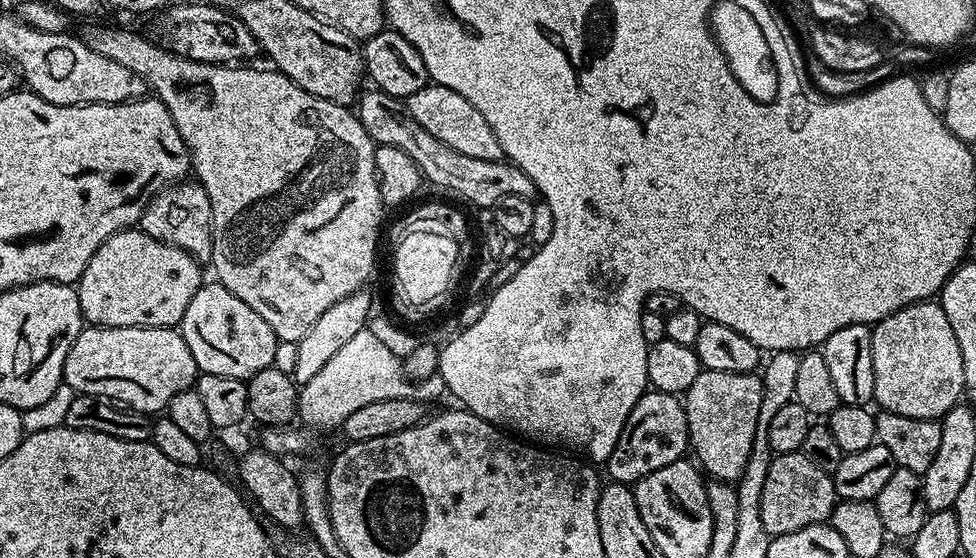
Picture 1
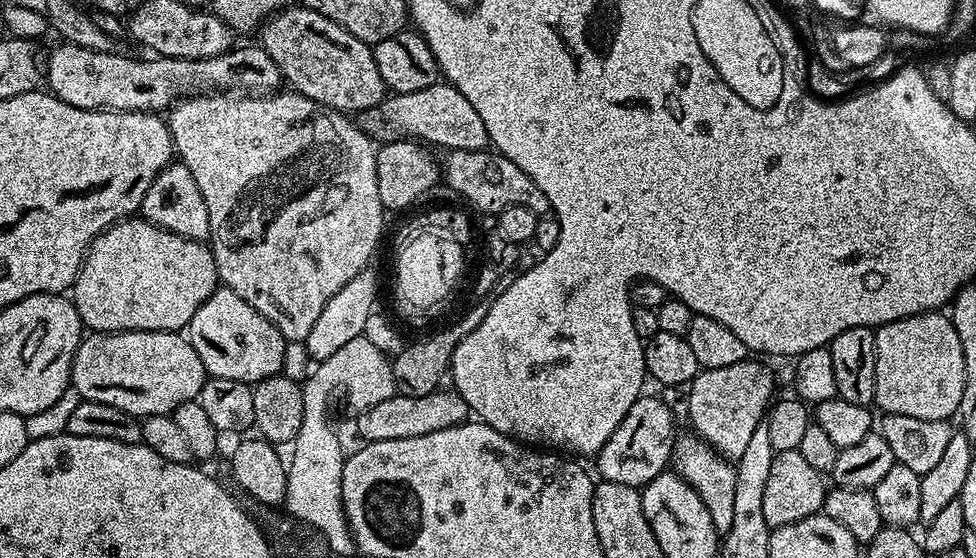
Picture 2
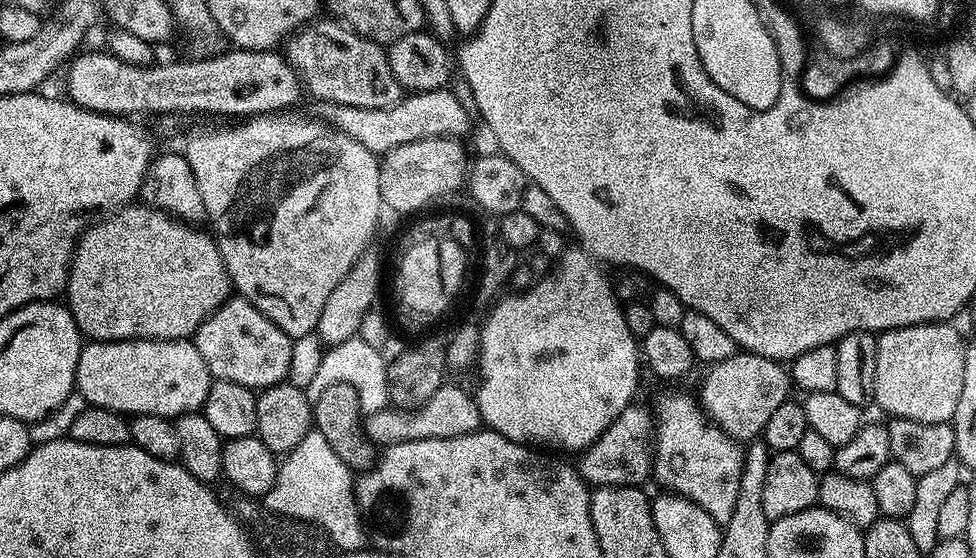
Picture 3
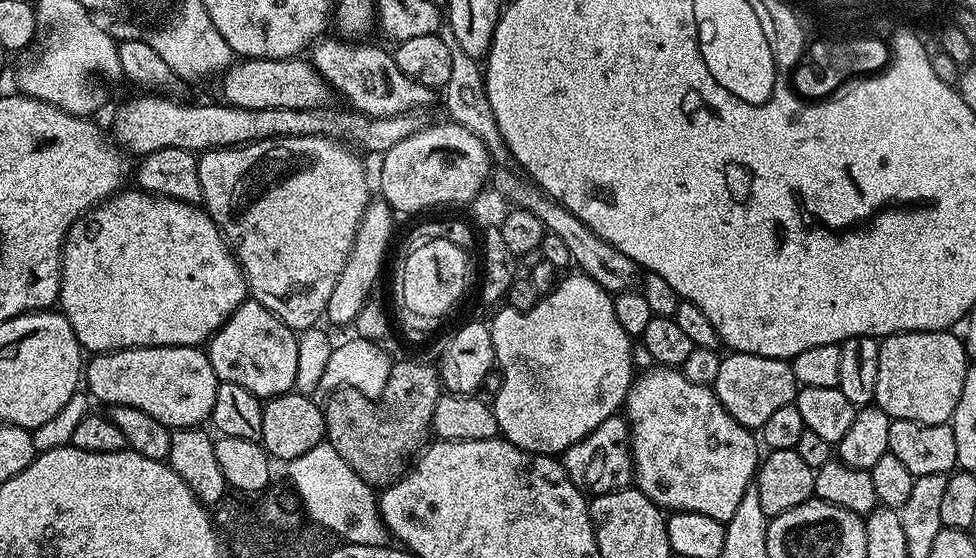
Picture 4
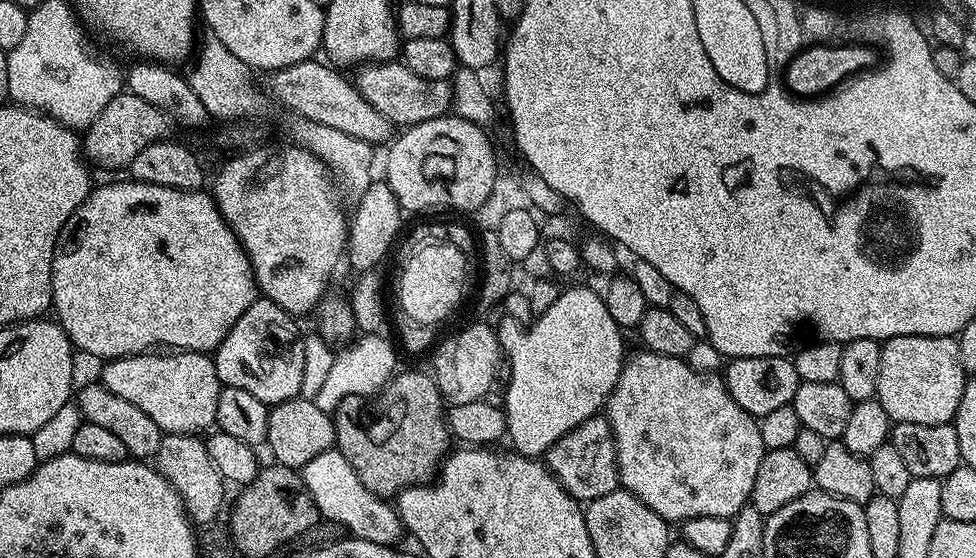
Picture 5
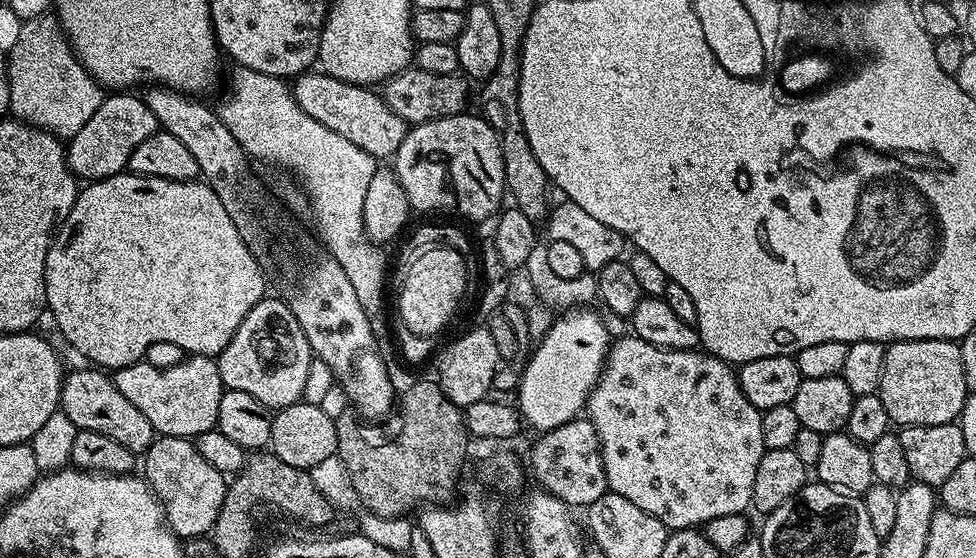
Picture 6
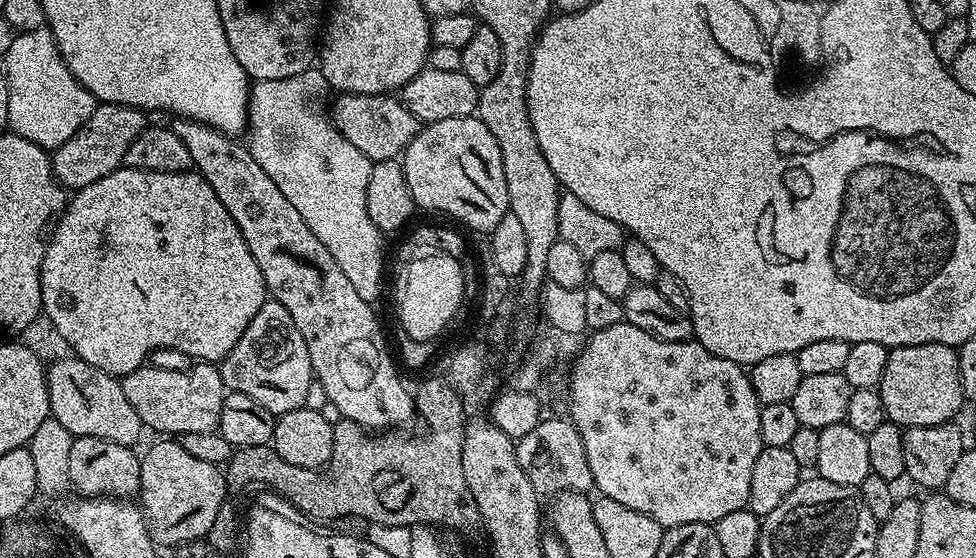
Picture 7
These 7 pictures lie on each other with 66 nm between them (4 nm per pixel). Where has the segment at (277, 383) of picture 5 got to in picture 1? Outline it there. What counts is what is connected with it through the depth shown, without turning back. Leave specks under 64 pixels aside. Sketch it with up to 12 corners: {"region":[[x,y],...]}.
{"region":[[201,283],[178,331],[203,374],[272,367],[270,322]]}

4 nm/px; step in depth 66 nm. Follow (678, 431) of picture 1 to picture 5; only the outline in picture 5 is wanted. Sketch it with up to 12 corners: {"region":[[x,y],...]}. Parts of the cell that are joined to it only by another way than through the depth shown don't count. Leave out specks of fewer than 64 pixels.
{"region":[[607,415],[558,438],[548,468],[581,502],[617,491]]}

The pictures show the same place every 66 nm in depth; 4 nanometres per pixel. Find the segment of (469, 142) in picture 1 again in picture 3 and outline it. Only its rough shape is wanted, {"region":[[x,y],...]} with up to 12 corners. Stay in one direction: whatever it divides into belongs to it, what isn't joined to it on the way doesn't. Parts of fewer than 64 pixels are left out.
{"region":[[447,87],[381,108],[321,100],[315,119],[378,158],[426,138],[464,138],[468,112]]}

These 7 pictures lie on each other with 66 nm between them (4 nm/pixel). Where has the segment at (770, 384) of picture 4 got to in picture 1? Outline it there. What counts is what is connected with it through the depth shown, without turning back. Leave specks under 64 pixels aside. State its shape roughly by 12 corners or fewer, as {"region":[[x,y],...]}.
{"region":[[702,370],[683,393],[690,452],[739,480],[754,444],[756,372]]}

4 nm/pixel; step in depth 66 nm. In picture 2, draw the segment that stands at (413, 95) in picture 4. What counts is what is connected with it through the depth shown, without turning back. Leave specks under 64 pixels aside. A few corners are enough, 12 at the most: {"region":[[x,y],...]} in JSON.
{"region":[[315,8],[259,29],[291,91],[345,114],[383,105],[372,48]]}

